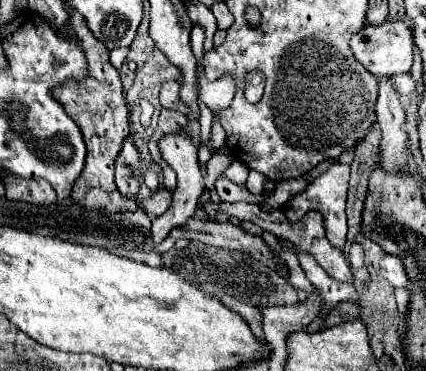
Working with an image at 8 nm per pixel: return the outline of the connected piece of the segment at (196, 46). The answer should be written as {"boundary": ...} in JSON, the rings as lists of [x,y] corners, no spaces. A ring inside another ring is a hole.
{"boundary":[[[193,25],[193,31],[191,31],[191,47],[193,47],[193,55],[197,59],[197,65],[201,65],[201,59],[203,59],[203,41],[205,41],[203,27],[201,25]]]}

